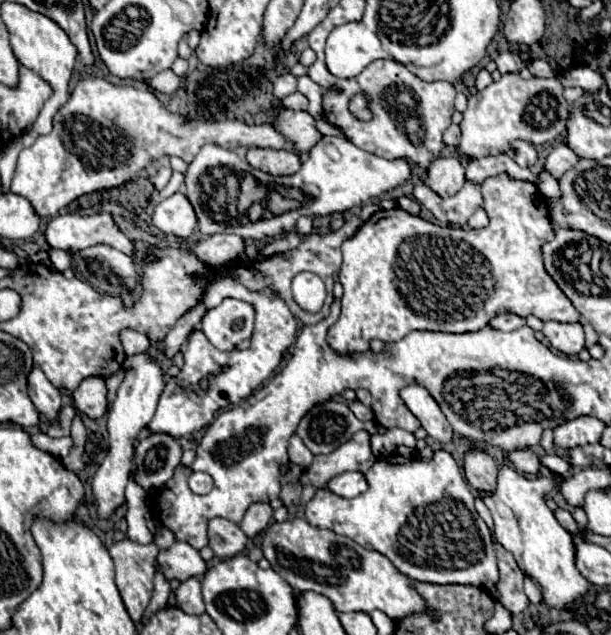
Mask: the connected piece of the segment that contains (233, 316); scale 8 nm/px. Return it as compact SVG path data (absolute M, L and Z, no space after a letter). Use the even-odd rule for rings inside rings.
M225 299L203 317L203 333L219 351L233 351L243 339L251 337L255 311L249 303Z

